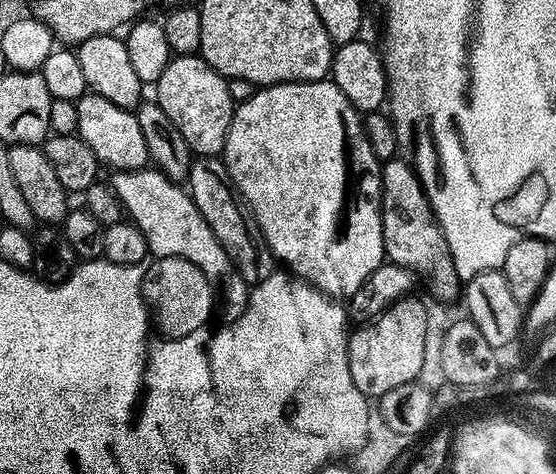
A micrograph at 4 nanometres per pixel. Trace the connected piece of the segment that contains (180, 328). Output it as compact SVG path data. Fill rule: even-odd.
M180 256L155 258L142 276L142 295L151 307L157 330L167 337L183 337L203 328L212 311L214 289L202 271Z

